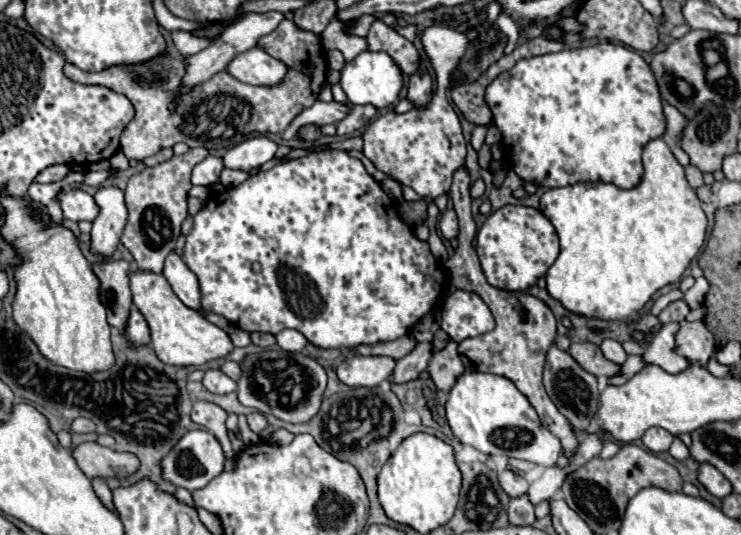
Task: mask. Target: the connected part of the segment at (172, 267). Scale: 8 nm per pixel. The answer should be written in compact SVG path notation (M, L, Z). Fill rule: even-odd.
M172 250L168 254L168 260L164 262L164 278L172 286L174 294L192 310L198 310L200 304L200 288L196 276L190 272L190 268L182 262L182 258Z

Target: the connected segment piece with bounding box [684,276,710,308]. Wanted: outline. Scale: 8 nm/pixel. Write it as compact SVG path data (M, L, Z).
M704 276L696 278L696 284L694 284L686 294L684 294L684 300L688 302L688 306L690 306L690 308L698 308L700 302L704 300L708 288L710 288L710 284L708 284L708 280L706 280Z

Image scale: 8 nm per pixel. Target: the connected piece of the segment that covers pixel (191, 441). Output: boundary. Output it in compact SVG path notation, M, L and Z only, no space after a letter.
M192 430L192 432L186 432L176 442L176 448L172 448L172 452L168 452L168 456L164 456L160 466L164 472L164 480L168 480L174 486L194 492L198 488L204 488L212 478L216 478L224 470L224 460L226 458L220 448L220 442L216 440L216 436L212 436L212 432Z

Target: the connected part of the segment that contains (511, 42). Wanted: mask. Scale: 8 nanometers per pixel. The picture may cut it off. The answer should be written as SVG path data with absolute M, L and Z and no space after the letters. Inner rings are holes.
M501 12L496 19L496 25L508 37L508 43L504 49L504 54L511 53L518 45L520 38L518 26L516 23L504 12Z

